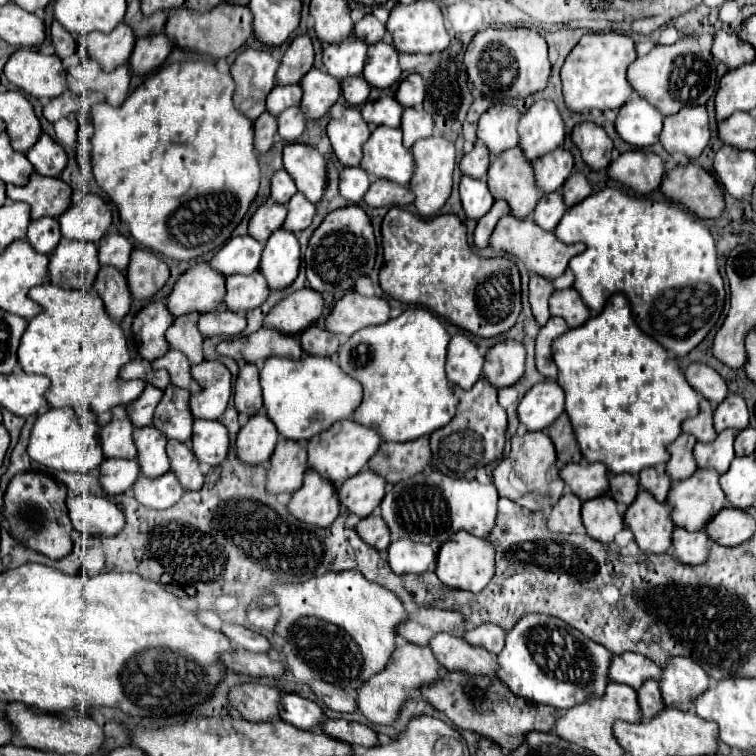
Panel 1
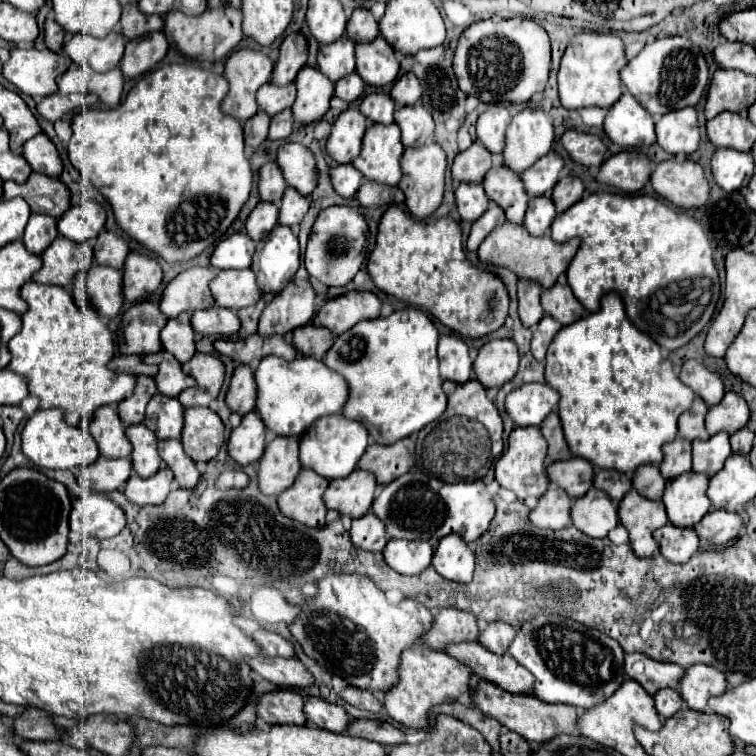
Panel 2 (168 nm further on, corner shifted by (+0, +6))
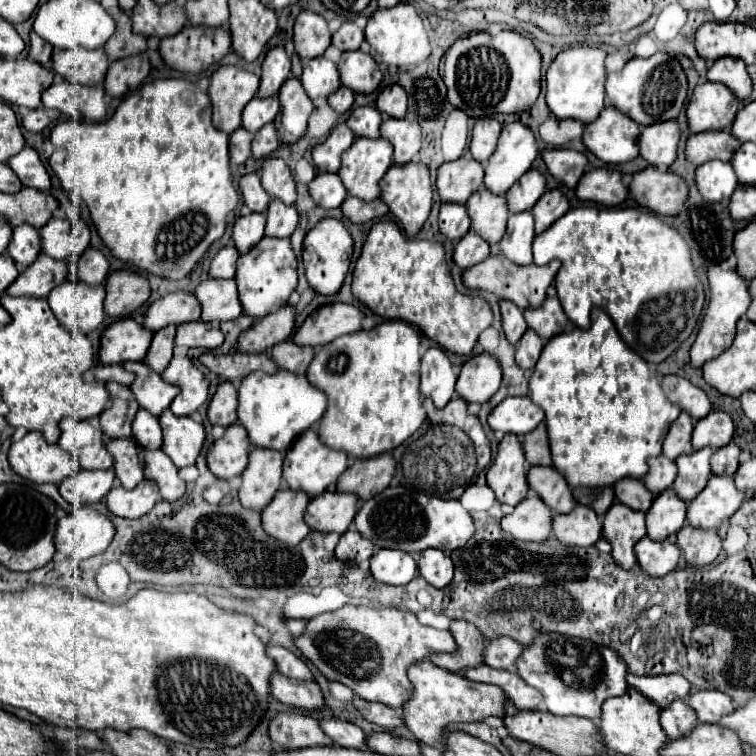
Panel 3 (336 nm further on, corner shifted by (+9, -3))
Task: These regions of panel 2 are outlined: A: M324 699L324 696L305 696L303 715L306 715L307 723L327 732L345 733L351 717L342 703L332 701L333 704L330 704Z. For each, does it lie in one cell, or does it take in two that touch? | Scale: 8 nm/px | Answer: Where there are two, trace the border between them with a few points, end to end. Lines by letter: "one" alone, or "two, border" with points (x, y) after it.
A: one

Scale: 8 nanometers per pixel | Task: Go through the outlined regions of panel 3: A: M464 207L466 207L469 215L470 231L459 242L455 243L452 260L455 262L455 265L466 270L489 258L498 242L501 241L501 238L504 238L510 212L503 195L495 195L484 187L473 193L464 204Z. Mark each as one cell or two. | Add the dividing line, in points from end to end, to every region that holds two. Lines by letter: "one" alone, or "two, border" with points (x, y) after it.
A: two, border (470, 230), (482, 237), (494, 247)

